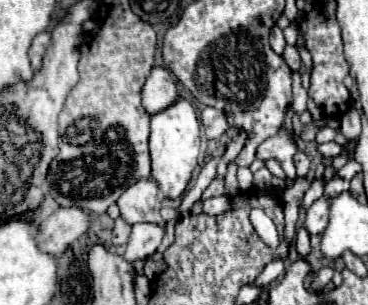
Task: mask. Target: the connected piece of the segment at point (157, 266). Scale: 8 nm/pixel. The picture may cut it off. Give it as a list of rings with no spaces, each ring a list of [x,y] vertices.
[[[159,253],[157,257],[151,257],[147,263],[145,263],[145,275],[147,277],[157,277],[161,271],[165,269],[165,263],[163,263],[163,255]]]

